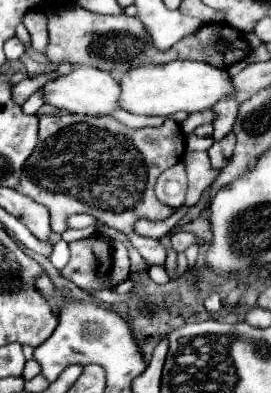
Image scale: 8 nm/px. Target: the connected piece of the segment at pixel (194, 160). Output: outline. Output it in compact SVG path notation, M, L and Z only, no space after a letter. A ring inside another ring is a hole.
M186 152L184 162L188 166L188 194L186 206L198 204L204 190L218 178L220 170L214 170L208 160L208 152Z

